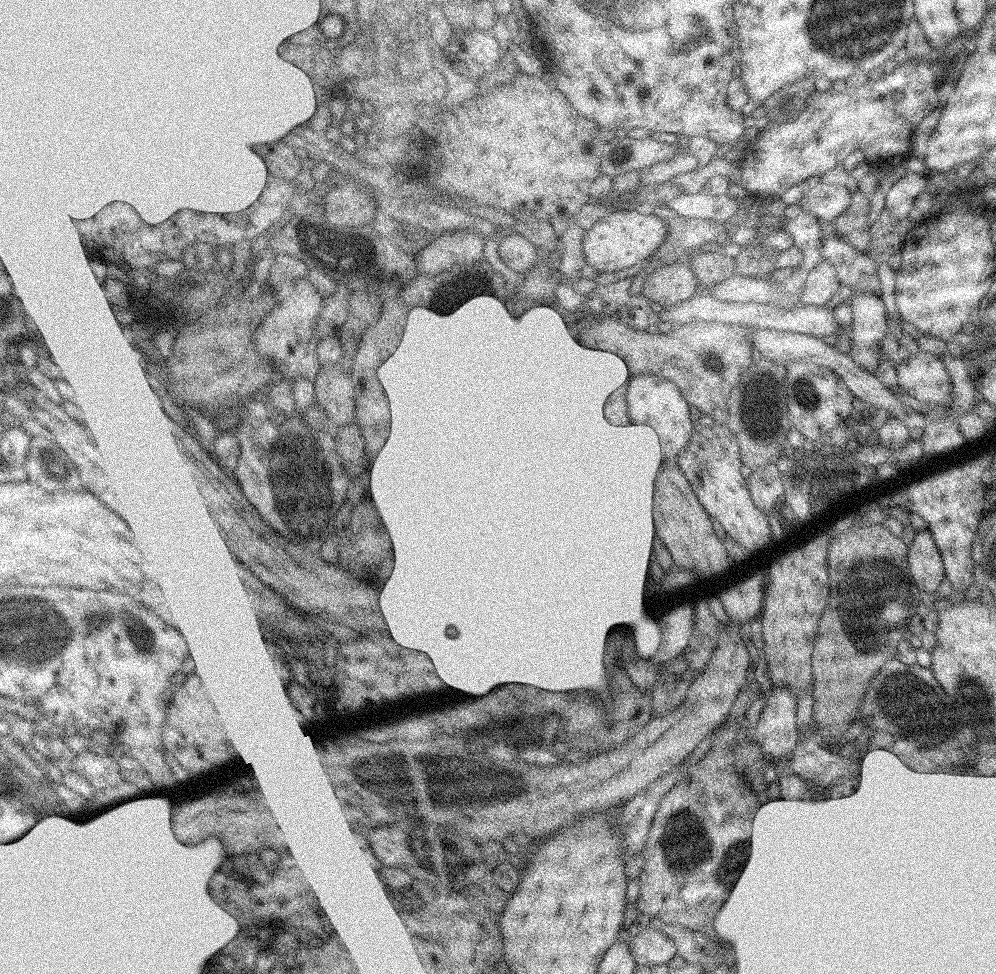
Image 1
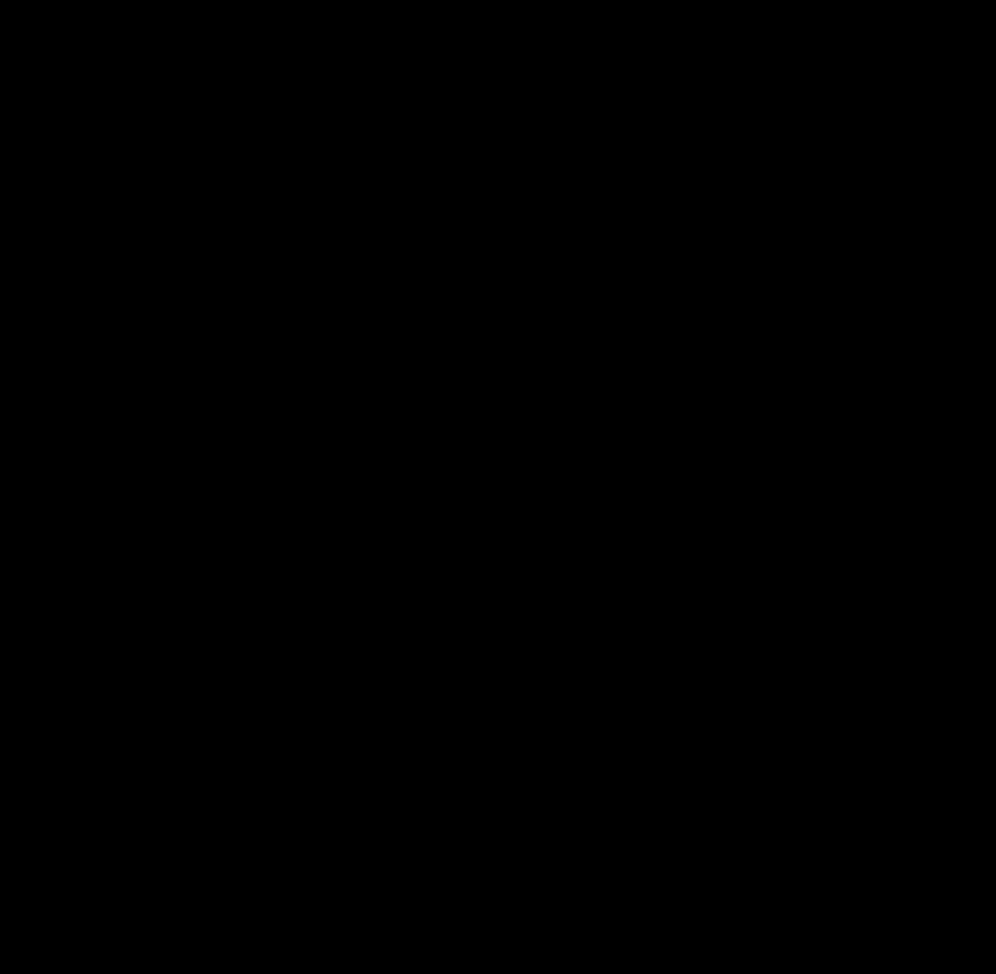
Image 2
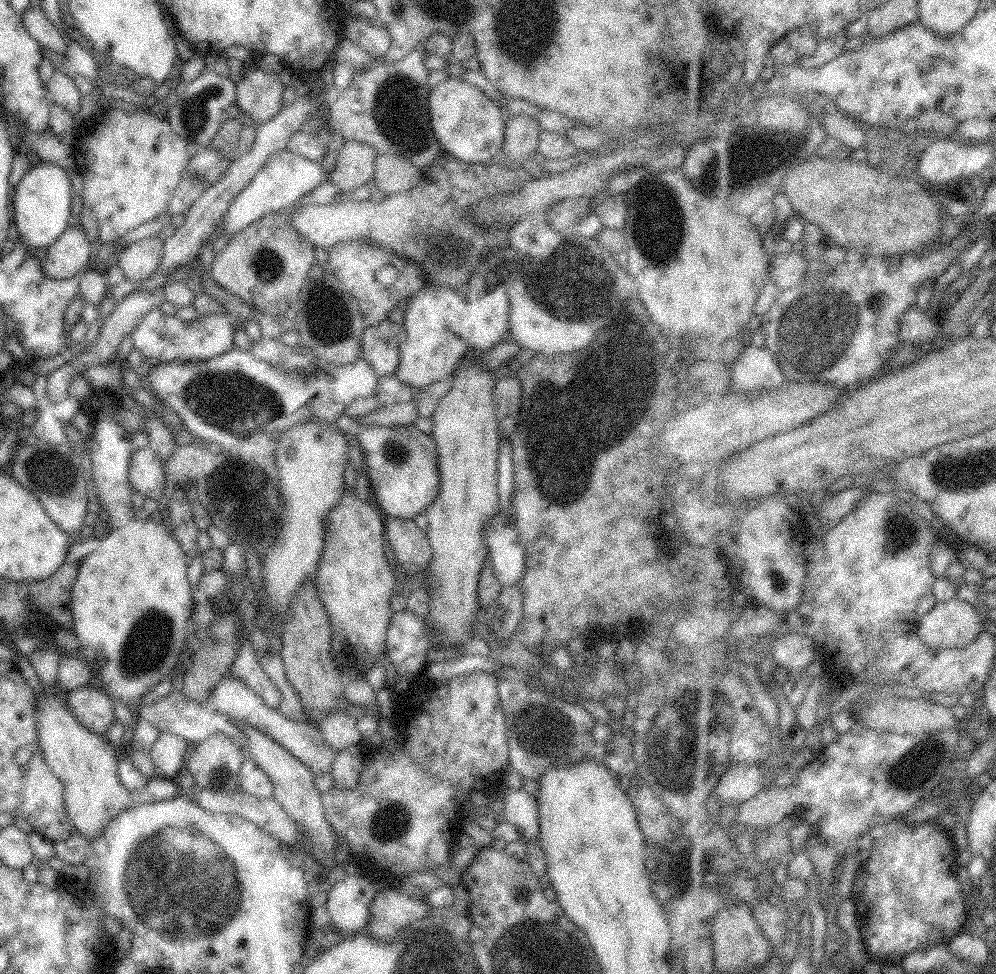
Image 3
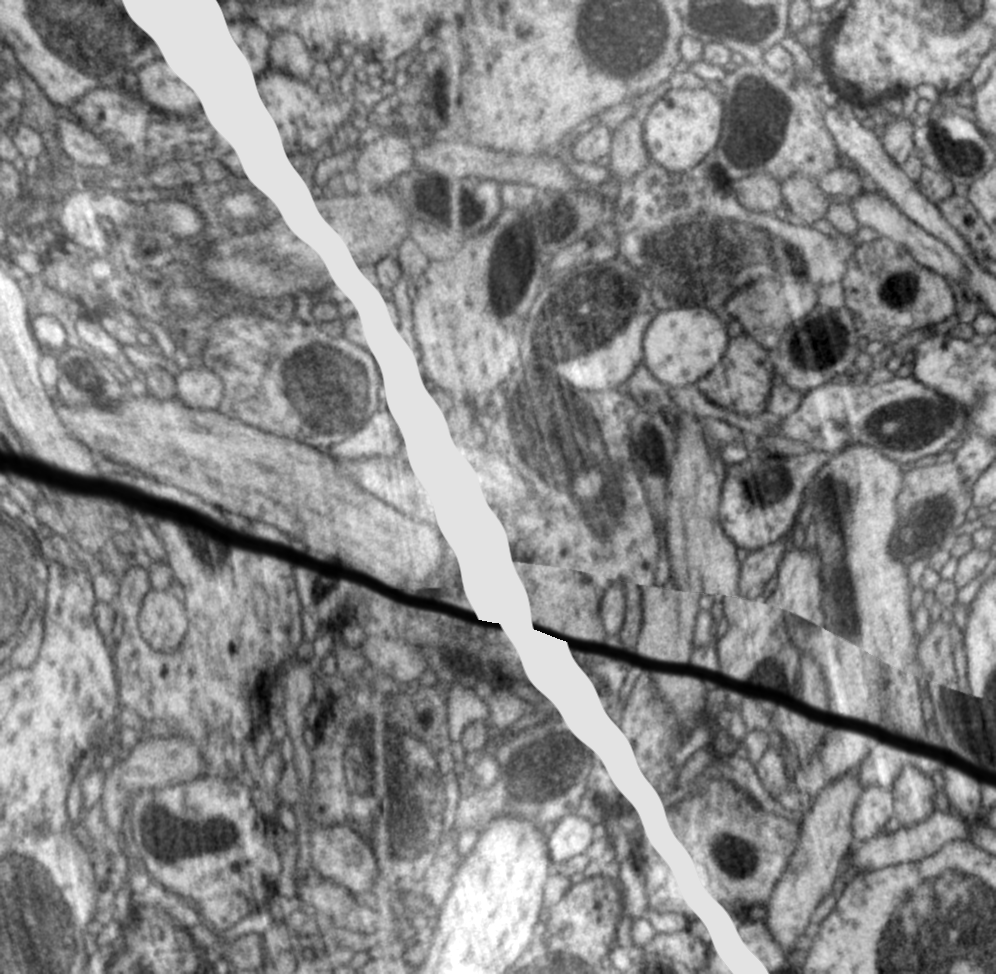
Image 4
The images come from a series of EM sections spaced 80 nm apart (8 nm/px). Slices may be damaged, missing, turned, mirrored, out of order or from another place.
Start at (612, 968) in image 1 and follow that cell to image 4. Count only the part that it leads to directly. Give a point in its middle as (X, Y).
(572, 837)

